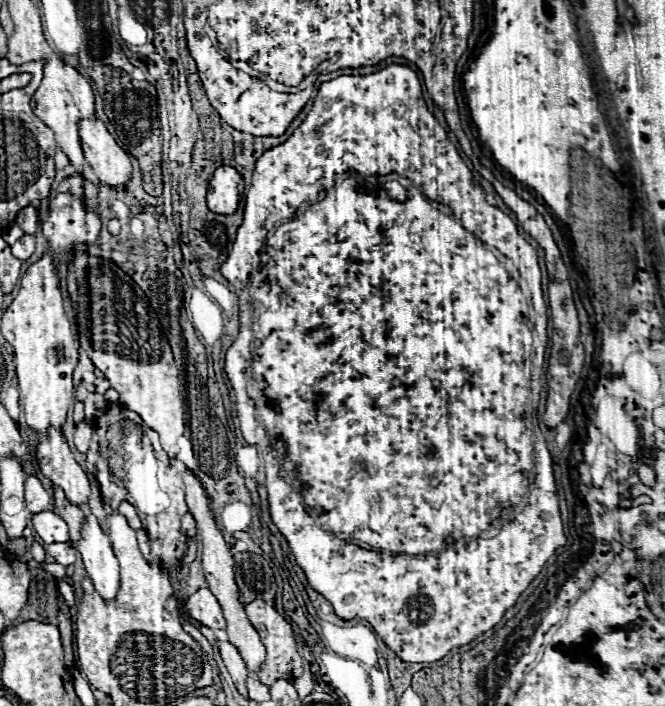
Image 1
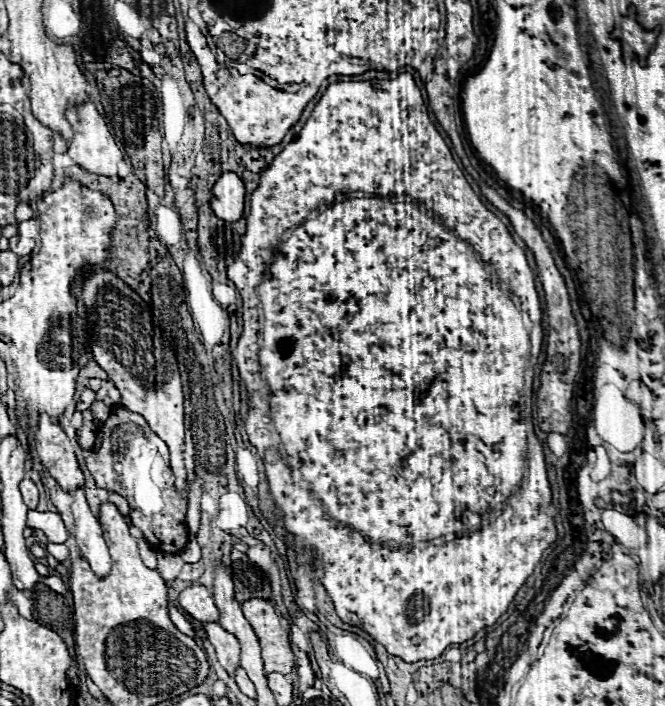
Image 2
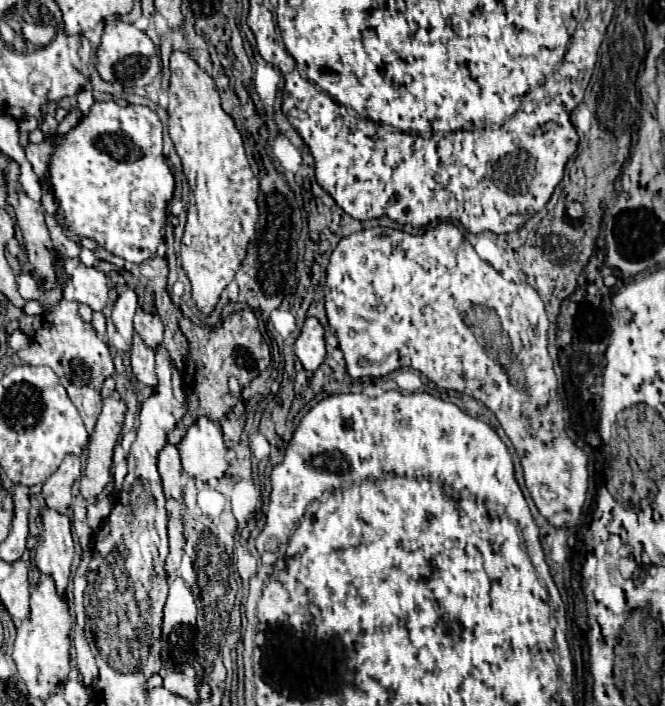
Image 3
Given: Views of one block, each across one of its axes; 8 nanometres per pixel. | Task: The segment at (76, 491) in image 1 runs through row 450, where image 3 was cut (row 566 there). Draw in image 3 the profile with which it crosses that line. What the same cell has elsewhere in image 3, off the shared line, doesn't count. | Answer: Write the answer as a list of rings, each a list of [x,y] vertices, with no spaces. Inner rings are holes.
[[[46,508],[40,514],[40,536],[36,546],[36,566],[42,574],[48,574],[58,594],[64,598],[64,592],[70,582],[70,566],[74,558],[74,542],[70,534],[68,516]]]

